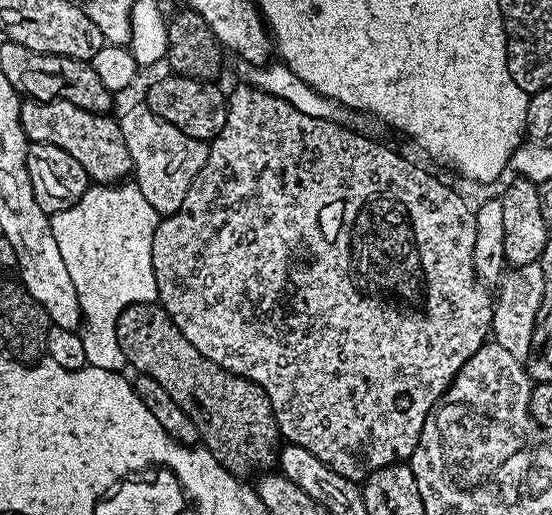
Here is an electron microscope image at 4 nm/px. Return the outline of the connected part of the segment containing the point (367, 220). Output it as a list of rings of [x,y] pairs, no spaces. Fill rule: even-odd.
[[[242,83],[234,93],[230,92],[228,98],[227,123],[223,123],[223,131],[219,131],[217,138],[208,142],[207,163],[203,163],[199,175],[195,175],[181,210],[162,216],[151,239],[151,267],[155,271],[157,301],[167,311],[175,327],[179,327],[182,335],[200,353],[207,355],[211,363],[219,363],[219,367],[263,387],[267,399],[271,399],[277,432],[288,444],[311,451],[316,459],[347,480],[364,482],[365,478],[379,471],[379,467],[408,462],[419,443],[427,415],[449,390],[463,363],[467,363],[467,359],[471,359],[471,355],[490,340],[494,298],[490,290],[477,280],[473,270],[474,210],[471,205],[469,209],[468,203],[451,186],[444,185],[425,169],[416,169],[395,150],[356,133],[356,128],[303,115],[303,111],[295,111],[287,99],[264,93],[248,83]],[[321,225],[326,235],[333,237],[329,241],[333,250],[326,255],[325,261],[318,263],[317,277],[323,284],[329,285],[333,293],[304,293],[297,289],[292,297],[285,293],[289,289],[289,264],[296,259],[301,245],[313,253],[320,251]]]

